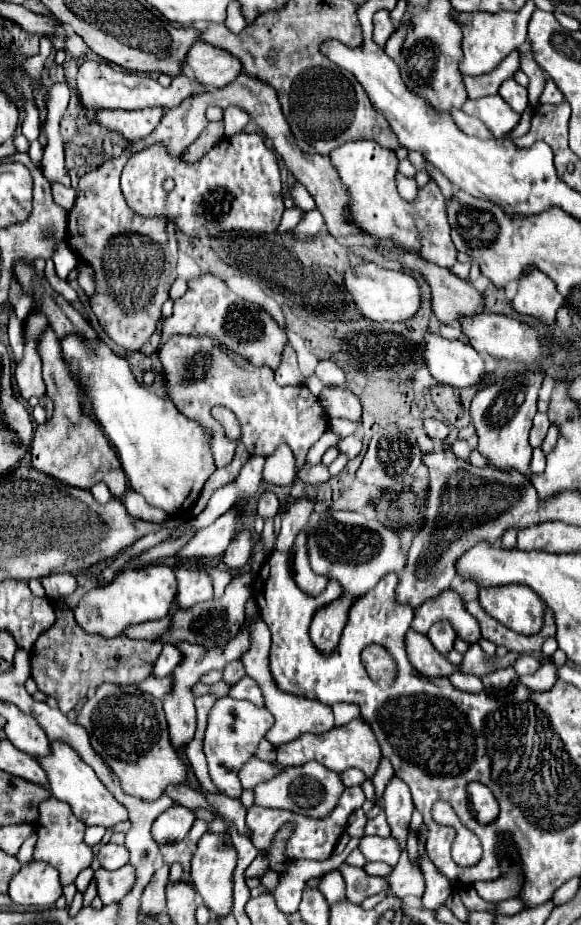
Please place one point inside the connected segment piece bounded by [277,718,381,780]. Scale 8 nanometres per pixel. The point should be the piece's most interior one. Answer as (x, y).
(351, 746)

